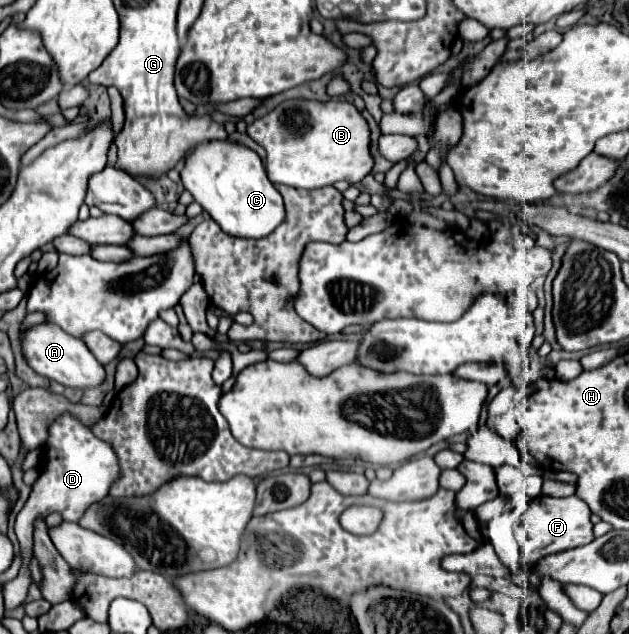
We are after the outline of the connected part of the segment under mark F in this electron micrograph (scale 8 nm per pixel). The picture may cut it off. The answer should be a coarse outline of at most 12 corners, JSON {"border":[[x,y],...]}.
{"border":[[539,495],[515,523],[521,565],[593,541],[589,505]]}

